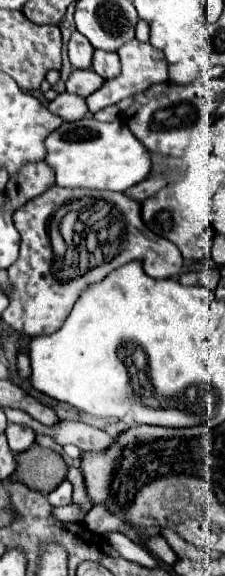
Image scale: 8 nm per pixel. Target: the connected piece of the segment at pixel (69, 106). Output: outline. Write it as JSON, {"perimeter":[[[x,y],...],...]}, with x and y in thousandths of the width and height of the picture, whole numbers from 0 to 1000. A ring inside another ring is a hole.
{"perimeter":[[[276,160],[258,163],[222,181],[213,181],[213,191],[231,198],[258,198],[267,205],[284,208],[356,208],[373,205],[373,198],[391,194],[382,188],[382,174],[364,167],[338,167],[338,163],[311,163],[311,160]]]}

